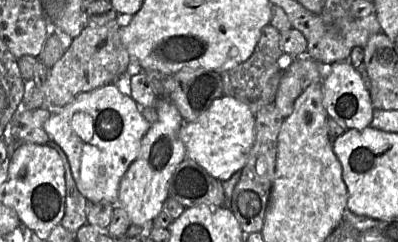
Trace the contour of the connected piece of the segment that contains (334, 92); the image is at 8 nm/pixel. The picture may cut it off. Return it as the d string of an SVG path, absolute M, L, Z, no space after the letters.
M350 61L331 64L321 85L322 104L328 118L334 119L346 129L363 129L370 126L375 108L365 81Z

